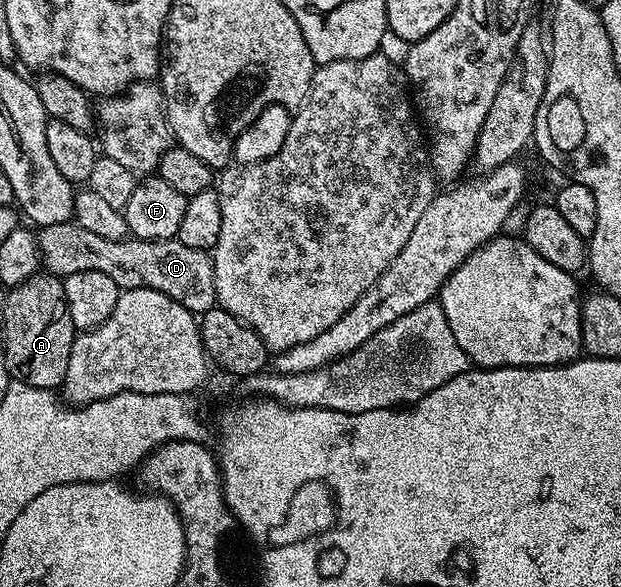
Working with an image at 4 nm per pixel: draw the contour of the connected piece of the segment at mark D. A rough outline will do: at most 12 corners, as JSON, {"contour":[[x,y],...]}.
{"contour":[[40,228],[48,274],[107,273],[194,313],[217,302],[210,252],[176,239],[107,241]]}

